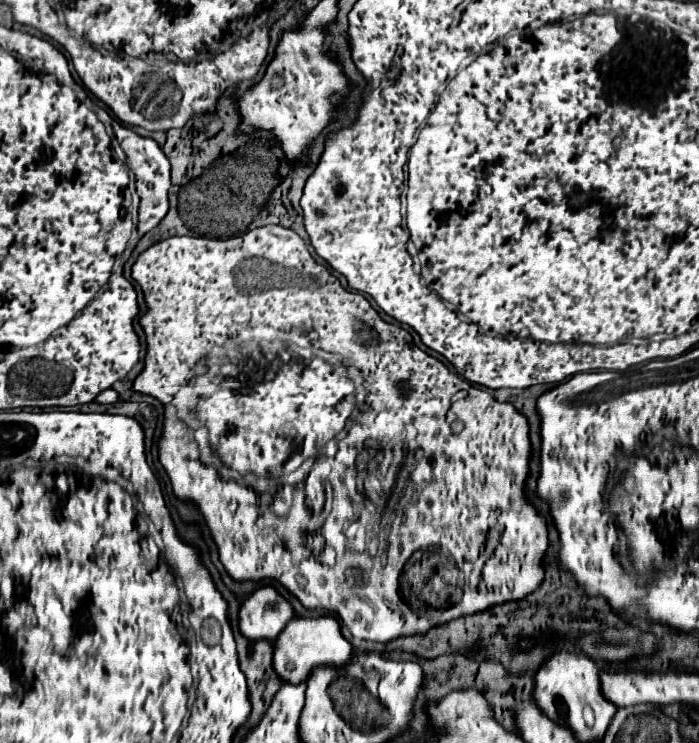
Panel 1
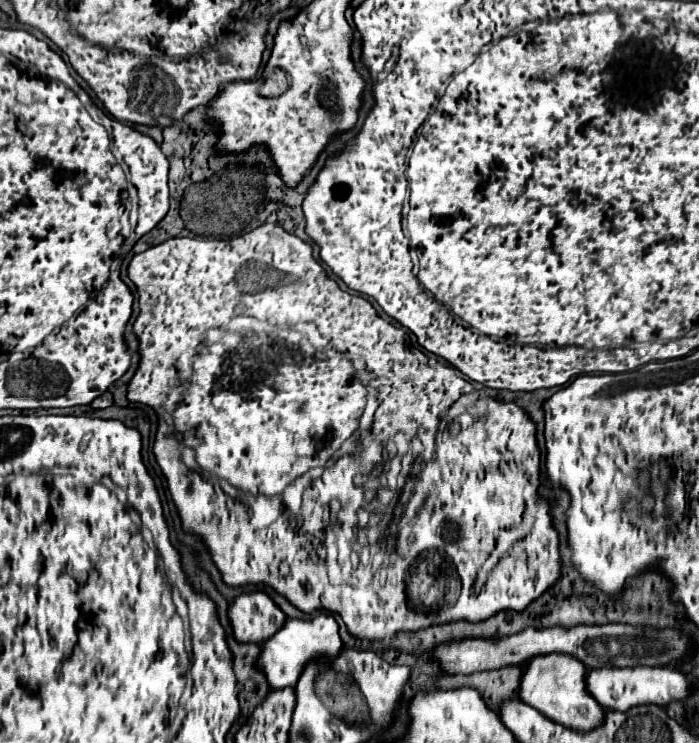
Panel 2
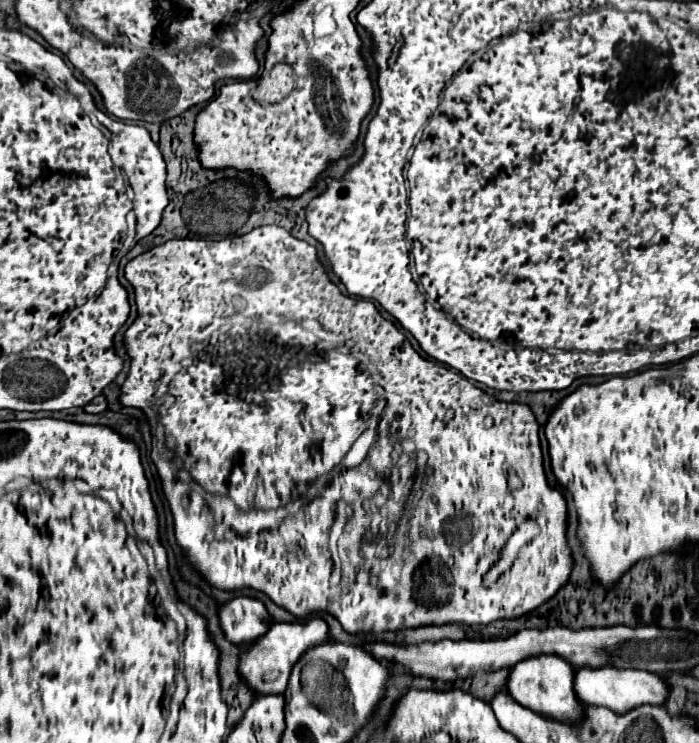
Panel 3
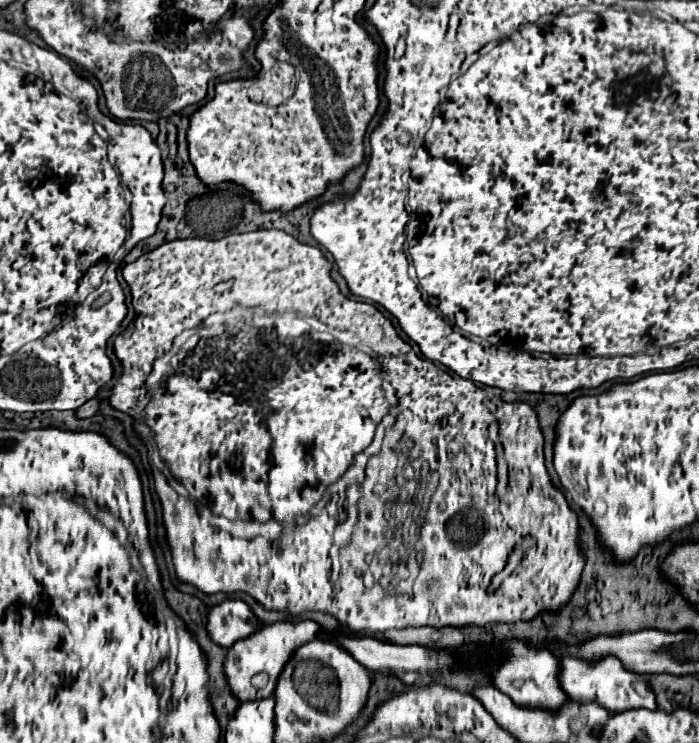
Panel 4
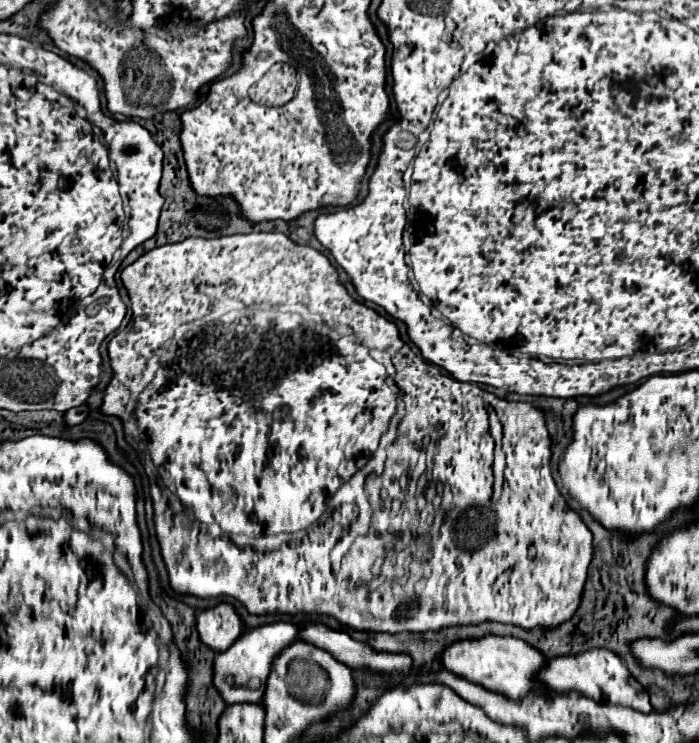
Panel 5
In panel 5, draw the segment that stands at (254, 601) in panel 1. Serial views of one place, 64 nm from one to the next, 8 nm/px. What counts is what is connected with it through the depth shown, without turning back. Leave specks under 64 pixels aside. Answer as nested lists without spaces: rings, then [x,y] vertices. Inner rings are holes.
[[[222,602],[198,614],[196,630],[202,644],[214,652],[222,652],[244,632],[244,626],[236,610],[230,604]]]

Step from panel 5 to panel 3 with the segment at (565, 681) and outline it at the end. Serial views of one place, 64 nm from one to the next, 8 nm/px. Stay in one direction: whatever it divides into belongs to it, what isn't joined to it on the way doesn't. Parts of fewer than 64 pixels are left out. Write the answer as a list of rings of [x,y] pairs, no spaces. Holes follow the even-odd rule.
[[[576,668],[576,696],[584,700],[584,704],[606,706],[616,714],[624,714],[642,704],[660,706],[668,696],[668,688],[660,674],[642,672],[642,670],[626,670],[626,668]]]

